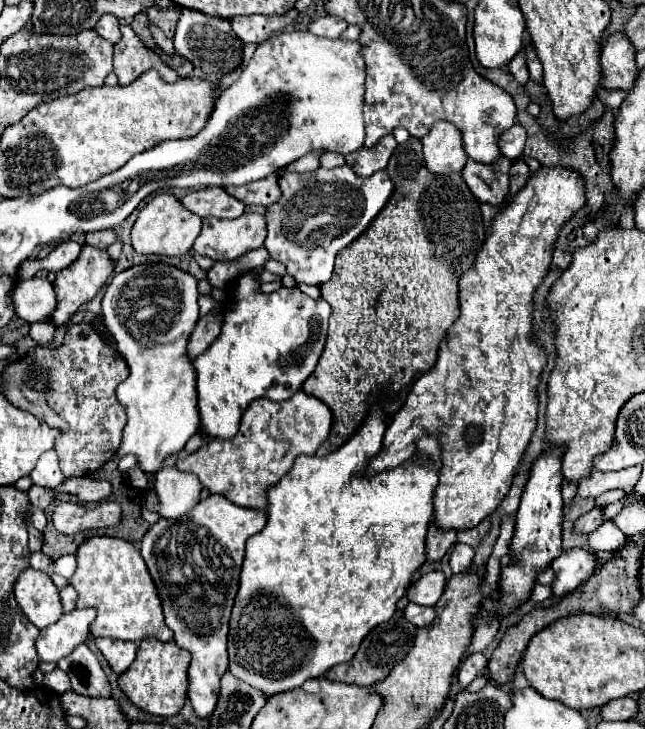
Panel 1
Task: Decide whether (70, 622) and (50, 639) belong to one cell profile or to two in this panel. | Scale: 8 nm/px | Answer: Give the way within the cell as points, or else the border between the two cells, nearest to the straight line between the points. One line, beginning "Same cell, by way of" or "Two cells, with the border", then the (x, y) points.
Same cell, by way of (61, 627)

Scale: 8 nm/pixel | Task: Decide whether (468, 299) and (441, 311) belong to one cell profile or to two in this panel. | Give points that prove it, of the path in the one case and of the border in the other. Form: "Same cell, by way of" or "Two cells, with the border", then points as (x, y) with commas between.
Two cells, with the border (435, 366), (439, 345), (445, 338), (449, 327), (457, 320), (460, 313), (458, 300), (459, 277), (472, 267), (473, 261), (482, 247)

